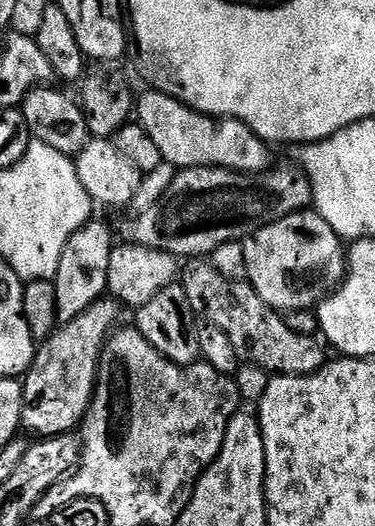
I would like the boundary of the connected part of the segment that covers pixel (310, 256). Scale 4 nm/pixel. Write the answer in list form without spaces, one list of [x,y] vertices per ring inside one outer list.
[[[302,211],[300,213],[292,213],[287,215],[287,219],[279,219],[275,223],[271,223],[267,227],[263,227],[259,231],[249,234],[244,238],[245,254],[247,255],[247,281],[252,285],[254,291],[259,295],[259,299],[263,299],[263,303],[267,303],[271,308],[280,311],[282,314],[293,313],[297,309],[313,309],[325,300],[326,296],[333,292],[338,285],[345,279],[347,272],[347,249],[343,244],[342,238],[337,236],[335,230],[324,221],[316,211]]]

